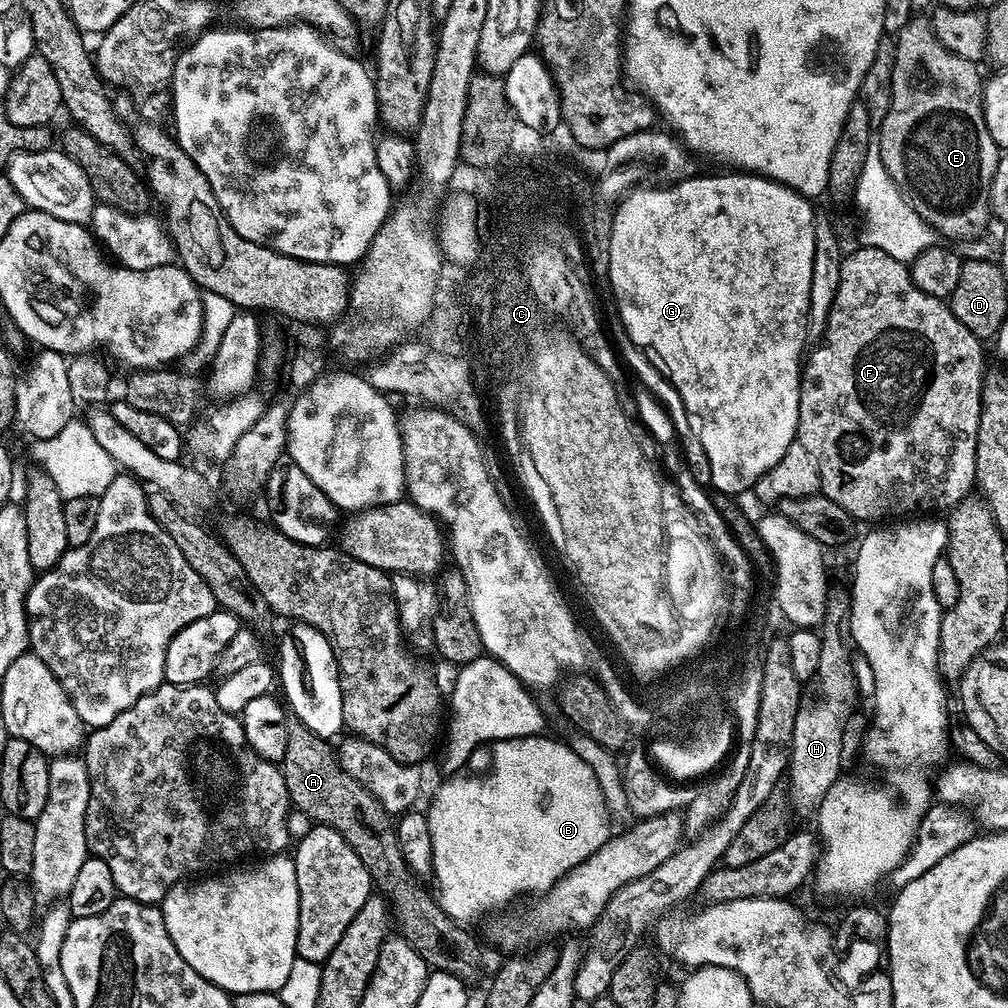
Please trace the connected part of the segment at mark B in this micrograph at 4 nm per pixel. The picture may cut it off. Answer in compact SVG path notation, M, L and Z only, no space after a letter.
M541 734L537 736L528 737L514 737L512 740L498 740L491 745L492 750L492 773L489 776L466 776L467 774L457 774L451 778L445 779L440 789L432 796L432 805L426 808L426 815L430 822L430 842L432 843L432 876L434 881L436 880L436 888L434 887L435 895L438 897L438 903L440 909L448 915L451 920L457 922L468 922L464 920L476 919L484 910L488 908L498 908L502 904L506 903L511 896L518 896L522 892L536 892L534 894L542 894L547 890L553 888L555 883L561 879L561 877L567 875L568 872L574 870L584 859L590 858L595 851L597 851L604 843L609 840L610 831L608 831L608 804L609 801L602 794L602 790L598 786L598 778L594 778L594 770L590 770L590 766L586 762L582 762L582 758L578 758L578 754L574 754L574 750L569 748L567 743L563 739L551 740L548 734Z

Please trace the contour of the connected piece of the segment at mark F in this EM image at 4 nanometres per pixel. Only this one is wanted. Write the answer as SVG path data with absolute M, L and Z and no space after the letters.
M856 246L852 253L850 251L843 257L841 262L841 281L838 282L837 296L833 300L833 306L829 311L828 324L825 326L821 343L816 349L807 353L806 359L802 364L800 373L800 405L798 406L798 426L796 427L796 439L802 446L806 446L806 450L810 450L810 454L814 458L814 462L818 466L818 474L820 475L820 492L829 496L834 502L838 502L838 506L842 506L842 510L846 510L853 516L857 522L864 520L876 520L872 522L884 522L887 516L896 516L892 518L904 518L909 514L932 514L935 508L944 508L943 510L951 510L969 495L968 492L973 491L976 484L976 435L978 434L978 418L980 417L980 387L984 381L984 373L986 371L986 363L984 364L984 348L985 345L974 334L970 334L970 330L966 330L966 326L962 326L962 322L958 322L958 318L954 318L951 307L944 300L934 298L930 294L926 294L922 290L918 290L918 286L914 286L912 274L907 263L899 261L898 258L892 258L890 254L886 254L883 250Z

